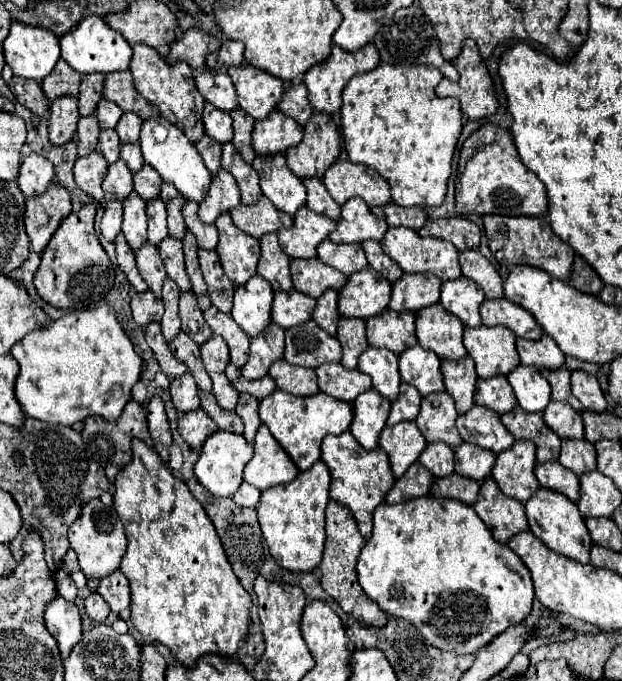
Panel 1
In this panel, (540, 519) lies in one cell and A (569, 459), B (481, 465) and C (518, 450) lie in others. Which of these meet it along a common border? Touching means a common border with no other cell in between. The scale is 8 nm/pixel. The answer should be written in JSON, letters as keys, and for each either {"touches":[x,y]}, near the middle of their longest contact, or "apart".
{"A":"apart","B":"apart","C":{"touches":[531,496]}}

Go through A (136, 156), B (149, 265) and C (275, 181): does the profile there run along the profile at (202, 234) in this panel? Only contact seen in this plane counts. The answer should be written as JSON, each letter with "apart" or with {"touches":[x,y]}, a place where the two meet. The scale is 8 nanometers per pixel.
{"A":"apart","B":"apart","C":"apart"}

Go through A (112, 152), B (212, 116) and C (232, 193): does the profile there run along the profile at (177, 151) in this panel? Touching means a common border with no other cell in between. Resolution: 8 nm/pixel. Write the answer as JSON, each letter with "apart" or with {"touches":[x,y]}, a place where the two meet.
{"A":"apart","B":"apart","C":{"touches":[207,190]}}

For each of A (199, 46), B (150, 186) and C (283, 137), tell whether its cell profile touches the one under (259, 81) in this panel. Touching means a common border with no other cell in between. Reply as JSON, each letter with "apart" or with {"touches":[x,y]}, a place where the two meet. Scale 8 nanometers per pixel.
{"A":"apart","B":"apart","C":{"touches":[266,117]}}

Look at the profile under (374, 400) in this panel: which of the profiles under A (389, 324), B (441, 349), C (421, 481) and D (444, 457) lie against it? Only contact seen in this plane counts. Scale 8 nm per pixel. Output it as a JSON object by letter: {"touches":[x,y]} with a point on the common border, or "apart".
{"A":"apart","B":"apart","C":"apart","D":"apart"}

